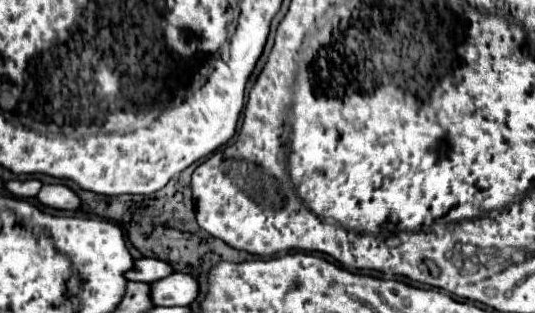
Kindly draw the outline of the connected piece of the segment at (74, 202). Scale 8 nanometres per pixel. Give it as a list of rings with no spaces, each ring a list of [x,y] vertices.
[[[43,185],[37,199],[53,209],[65,209],[65,211],[75,211],[81,205],[81,199],[67,187],[67,185]]]

